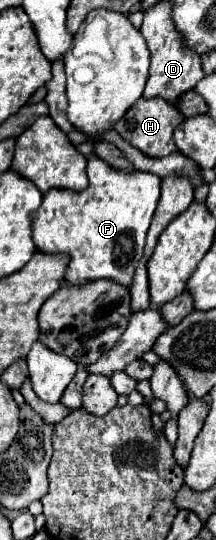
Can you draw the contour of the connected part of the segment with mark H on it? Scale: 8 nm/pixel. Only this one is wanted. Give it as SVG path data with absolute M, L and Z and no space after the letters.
M139 98L135 106L131 106L125 116L115 124L115 130L129 140L135 148L143 150L147 156L167 156L175 152L175 142L173 142L173 130L185 120L185 116L171 106L163 98Z

